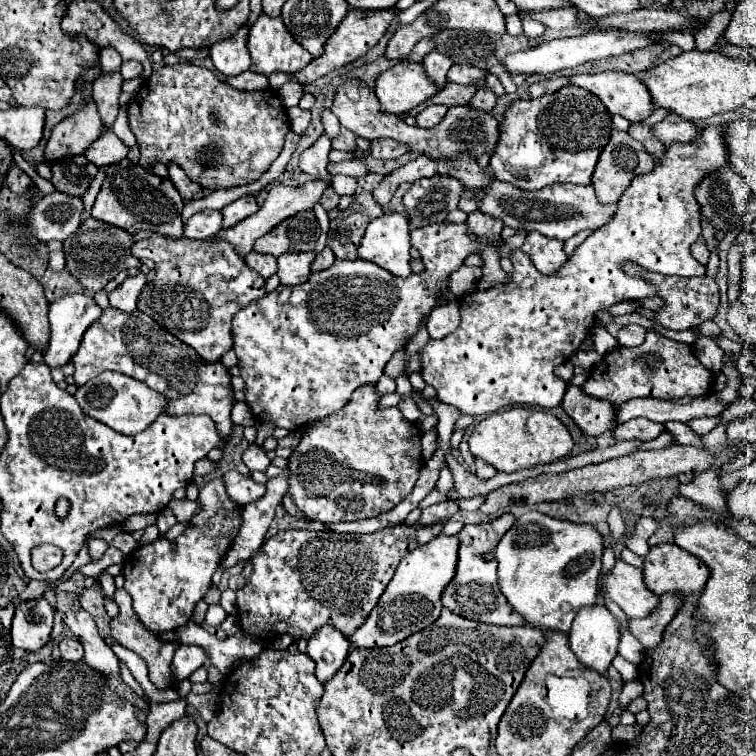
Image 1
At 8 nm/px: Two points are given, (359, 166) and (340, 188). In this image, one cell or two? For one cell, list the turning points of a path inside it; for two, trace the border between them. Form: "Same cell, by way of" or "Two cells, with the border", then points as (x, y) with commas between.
Two cells, with the border (332, 179), (336, 175), (343, 175), (352, 176), (353, 178), (360, 180)

